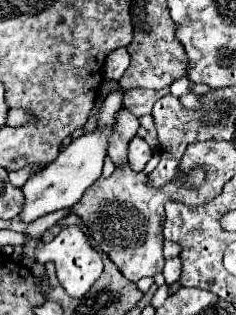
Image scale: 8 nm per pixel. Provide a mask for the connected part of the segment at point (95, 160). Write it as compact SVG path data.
M114 124L96 128L92 132L86 132L74 138L68 146L60 150L58 158L52 164L48 164L42 172L36 172L32 178L28 178L28 182L22 186L26 200L24 200L24 210L20 212L20 218L24 222L34 222L36 218L46 216L54 210L74 206L82 198L84 190L90 188L100 178L112 132L114 132Z

